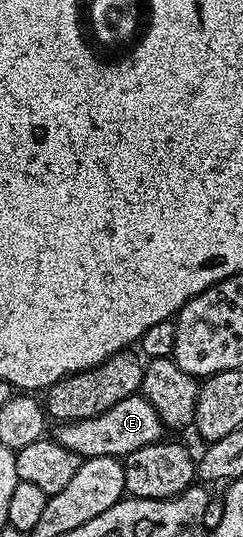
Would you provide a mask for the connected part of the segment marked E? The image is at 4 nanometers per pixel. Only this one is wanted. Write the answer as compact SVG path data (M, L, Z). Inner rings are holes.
M140 392L133 393L127 399L119 399L115 407L103 411L99 415L91 415L91 419L79 419L78 421L66 421L56 426L57 430L52 430L52 440L59 442L67 451L75 451L82 459L86 457L116 457L124 459L131 455L131 451L139 451L139 447L147 447L151 443L162 440L166 436L167 430L164 423L159 419L155 407L147 403L147 399L141 396Z

